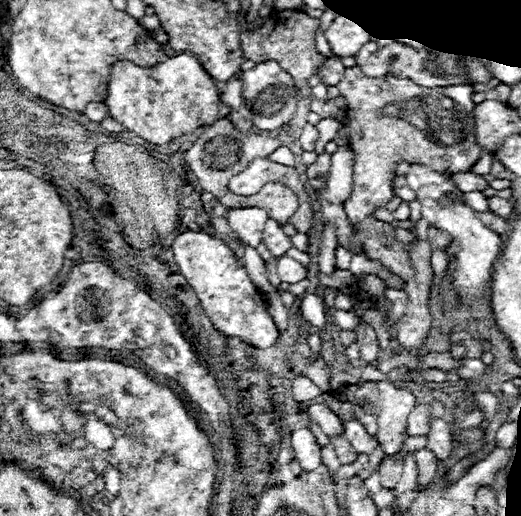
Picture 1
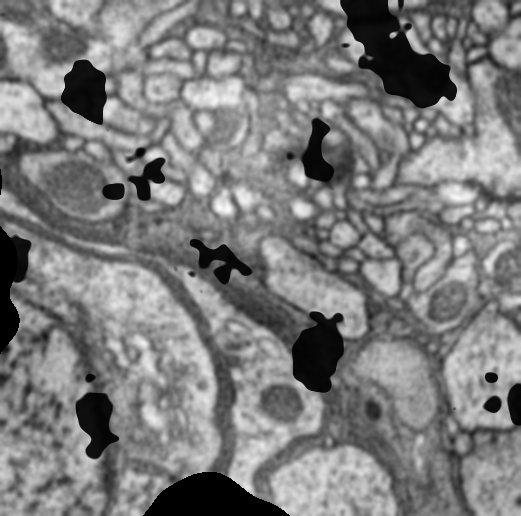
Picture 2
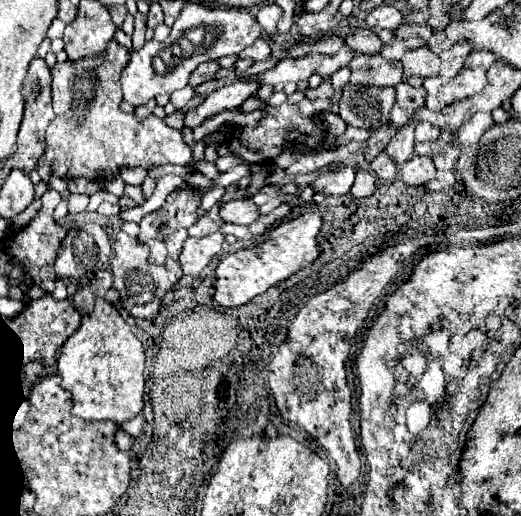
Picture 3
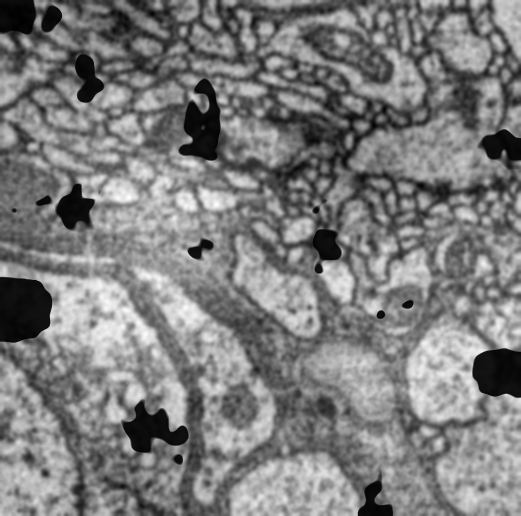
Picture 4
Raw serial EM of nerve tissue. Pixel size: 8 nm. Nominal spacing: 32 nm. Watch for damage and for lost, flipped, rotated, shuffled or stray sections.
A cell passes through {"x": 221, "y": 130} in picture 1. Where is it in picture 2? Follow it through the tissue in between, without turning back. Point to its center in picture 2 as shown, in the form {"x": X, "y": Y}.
{"x": 445, "y": 305}

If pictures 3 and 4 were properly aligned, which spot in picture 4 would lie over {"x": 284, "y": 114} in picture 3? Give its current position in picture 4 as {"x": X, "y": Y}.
{"x": 257, "y": 127}

